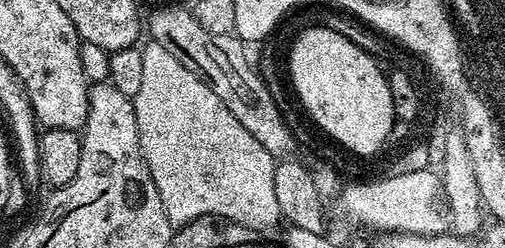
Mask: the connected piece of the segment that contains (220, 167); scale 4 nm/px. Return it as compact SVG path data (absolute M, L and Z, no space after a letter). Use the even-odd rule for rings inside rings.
M149 41L147 45L148 47L143 47L142 50L142 88L139 88L134 99L136 119L138 120L138 132L140 133L140 147L144 153L146 164L150 168L150 176L158 188L158 196L162 196L162 208L166 208L166 216L170 220L170 224L174 228L179 228L198 216L213 214L214 216L226 216L230 220L238 220L257 232L263 232L267 226L274 225L276 220L278 221L278 211L275 196L277 163L274 161L273 155L269 154L266 148L262 148L262 144L228 111L226 104L222 104L222 100L212 91L211 86L207 86L198 75L190 72L190 68L186 68L181 62L174 60L174 56L170 56L170 52L166 52L166 48L162 48L154 41Z

